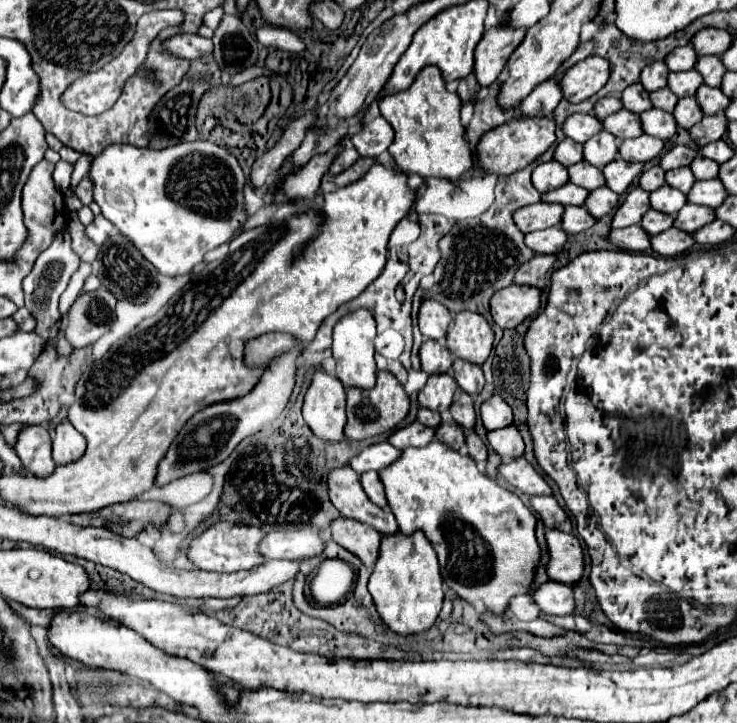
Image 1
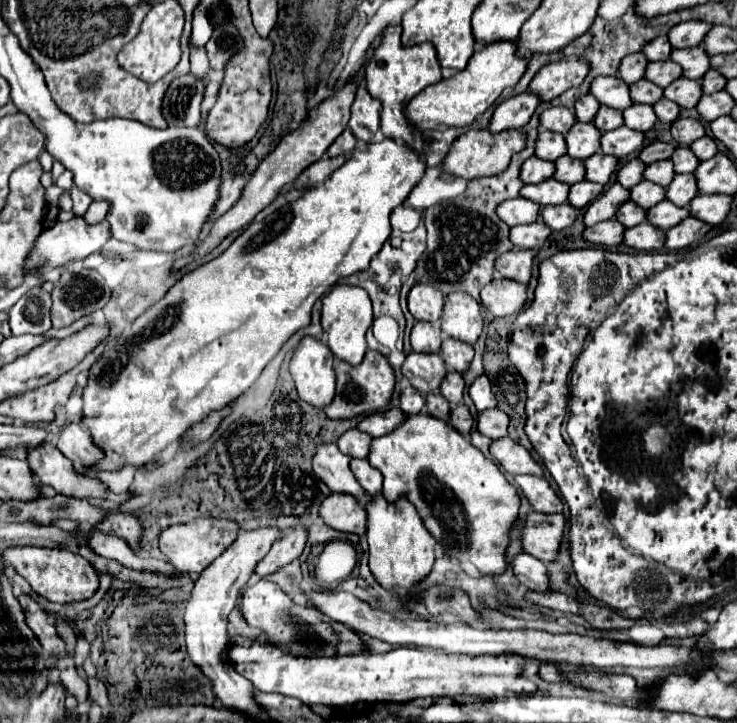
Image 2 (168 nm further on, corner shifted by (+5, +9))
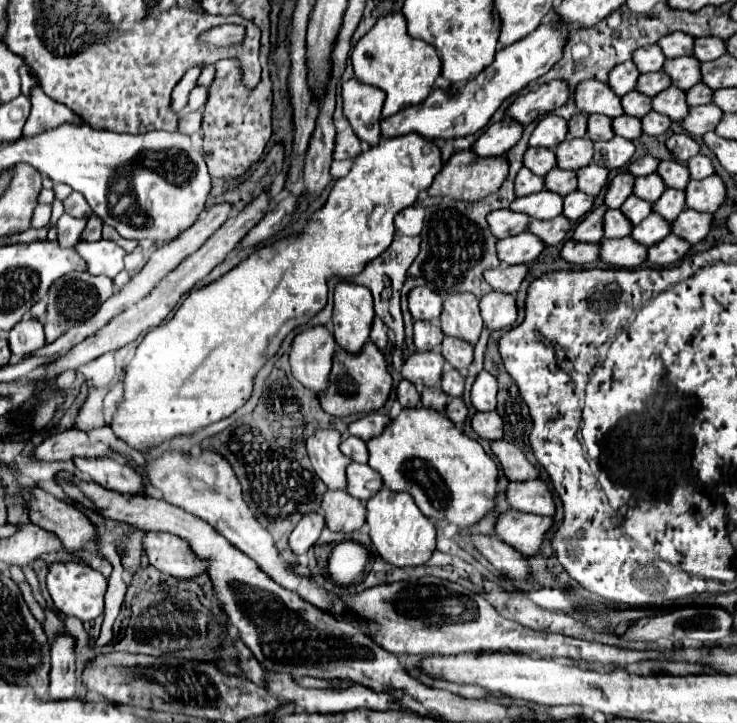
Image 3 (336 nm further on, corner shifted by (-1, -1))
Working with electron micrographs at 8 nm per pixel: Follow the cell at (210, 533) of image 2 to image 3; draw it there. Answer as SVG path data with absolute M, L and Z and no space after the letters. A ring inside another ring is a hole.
M145 532L143 550L149 562L175 578L191 578L205 572L205 562L201 562L189 544L167 532Z

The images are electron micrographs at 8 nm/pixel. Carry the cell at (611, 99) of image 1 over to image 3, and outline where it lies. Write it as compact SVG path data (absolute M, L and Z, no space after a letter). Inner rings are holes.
M575 114L569 120L569 134L573 138L583 138L587 134L587 122L585 122L585 114Z

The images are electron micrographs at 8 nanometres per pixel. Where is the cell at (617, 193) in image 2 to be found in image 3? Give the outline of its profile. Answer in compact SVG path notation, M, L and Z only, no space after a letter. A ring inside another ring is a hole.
M605 206L589 212L577 226L573 232L573 240L577 242L589 242L589 244L597 244L603 234L601 234L601 214L605 214Z

